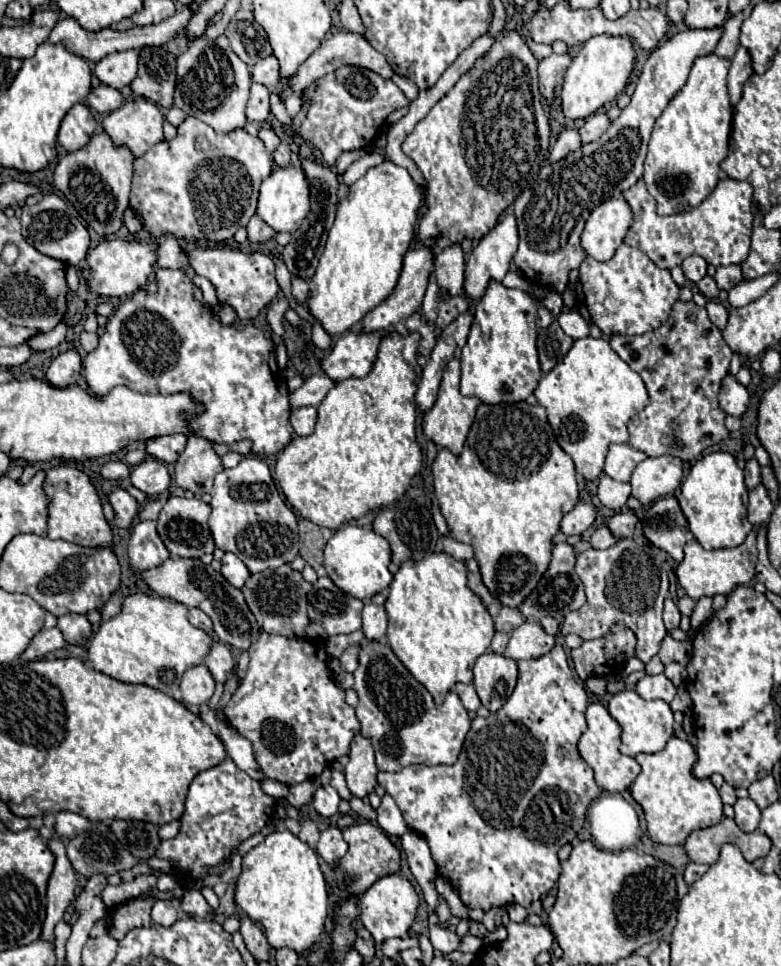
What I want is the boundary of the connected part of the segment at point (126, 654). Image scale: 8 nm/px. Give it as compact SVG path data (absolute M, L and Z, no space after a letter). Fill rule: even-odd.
M147 594L127 596L123 602L123 610L109 622L103 622L91 638L89 660L91 660L93 668L119 682L125 682L125 684L145 684L145 686L161 690L169 696L179 696L179 682L181 682L185 670L203 664L203 658L209 654L211 642L213 642L213 638L205 630L189 624L187 612L189 610L185 604L169 600L169 598L147 596Z

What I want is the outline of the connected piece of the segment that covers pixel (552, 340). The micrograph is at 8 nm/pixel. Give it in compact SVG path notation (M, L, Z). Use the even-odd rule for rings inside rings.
M553 320L549 328L539 330L537 350L539 350L539 362L541 362L543 374L547 374L553 366L557 366L565 358L571 346L573 346L573 340L561 330L557 320Z

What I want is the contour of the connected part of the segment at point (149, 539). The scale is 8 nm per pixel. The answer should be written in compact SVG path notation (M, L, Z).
M145 520L133 526L129 538L129 566L135 574L161 566L169 556L169 550L155 530L155 522Z

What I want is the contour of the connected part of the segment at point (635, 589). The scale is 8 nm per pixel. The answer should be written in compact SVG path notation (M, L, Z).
M633 538L617 540L611 548L605 550L589 548L577 554L575 572L579 574L585 586L587 602L579 610L569 612L563 618L561 634L563 636L577 634L583 640L595 640L595 638L605 638L615 624L625 626L637 638L635 656L643 664L647 664L659 652L661 640L667 636L661 618L663 598L669 588L667 574L653 564L649 554L643 548L639 548L633 542Z

